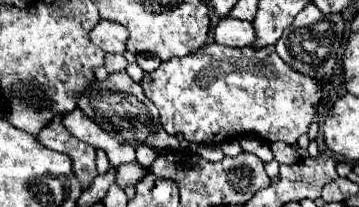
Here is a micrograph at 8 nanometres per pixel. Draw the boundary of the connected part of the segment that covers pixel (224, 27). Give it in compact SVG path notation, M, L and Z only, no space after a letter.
M222 17L214 29L214 39L226 47L246 47L256 41L256 31L250 21L240 21L234 17Z

